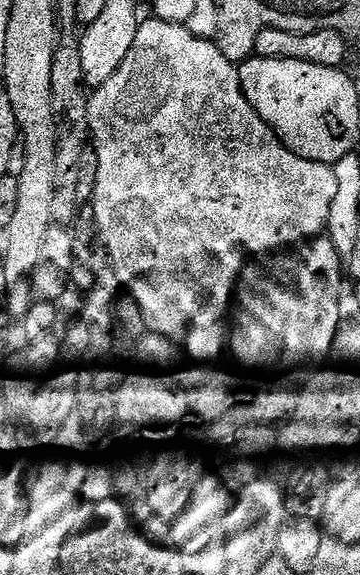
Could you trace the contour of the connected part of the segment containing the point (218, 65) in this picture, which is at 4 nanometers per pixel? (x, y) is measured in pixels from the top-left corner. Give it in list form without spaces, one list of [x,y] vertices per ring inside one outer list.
[[[150,17],[147,23],[145,20],[138,28],[136,41],[132,41],[128,57],[124,57],[120,69],[116,69],[116,73],[103,87],[97,88],[89,96],[89,104],[92,147],[98,150],[98,172],[94,175],[94,223],[106,246],[109,266],[118,275],[119,284],[140,305],[149,330],[173,339],[179,348],[184,349],[185,354],[187,351],[194,358],[191,360],[214,361],[228,347],[228,327],[222,324],[222,318],[230,303],[232,307],[240,276],[248,263],[246,258],[254,254],[262,255],[265,251],[293,248],[301,244],[298,243],[301,239],[313,240],[327,230],[332,201],[336,197],[334,168],[331,164],[317,163],[290,150],[246,100],[238,79],[238,67],[229,63],[224,53],[220,53],[217,42],[196,37],[180,23],[169,23],[157,17]]]

